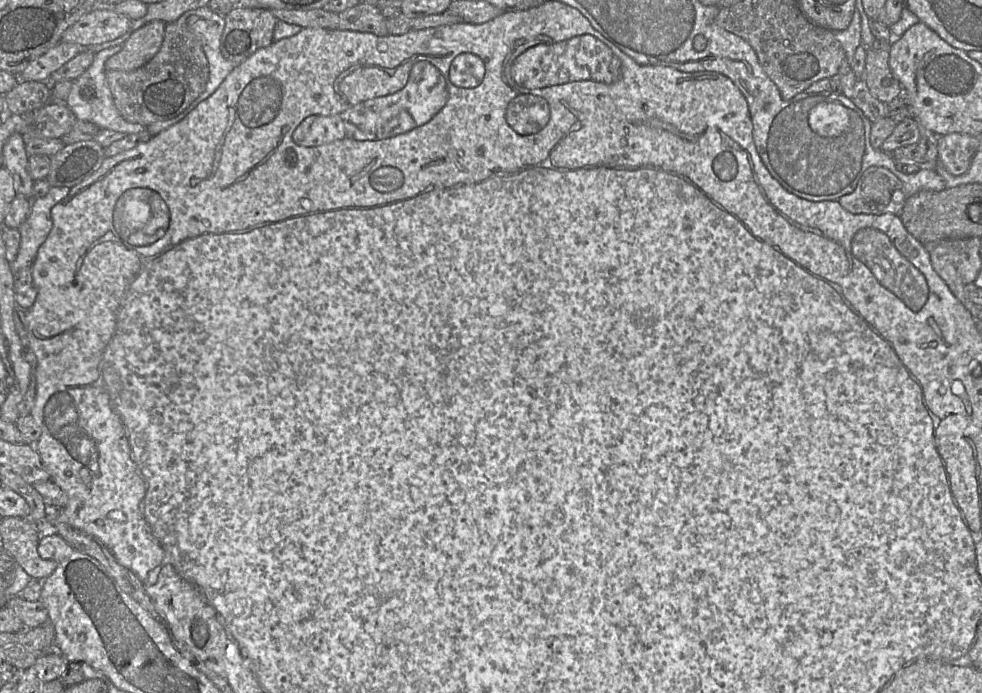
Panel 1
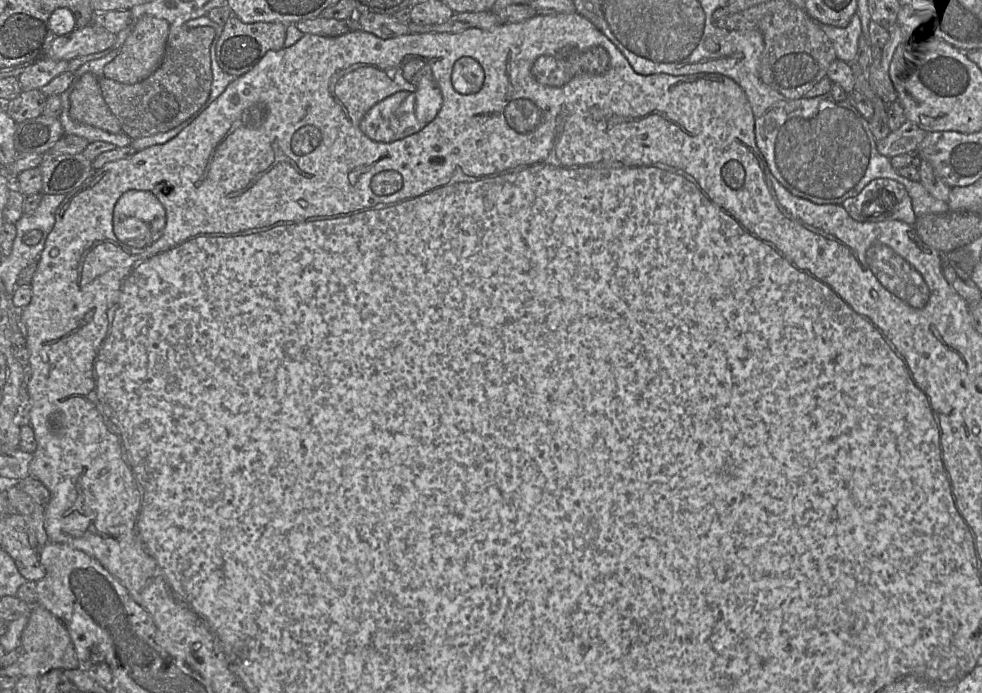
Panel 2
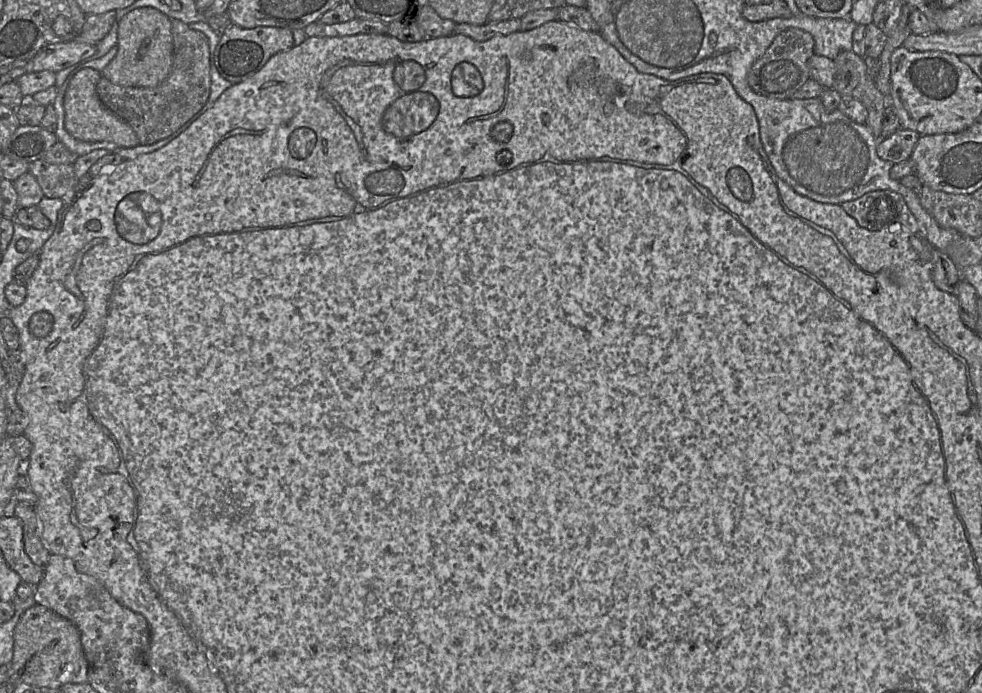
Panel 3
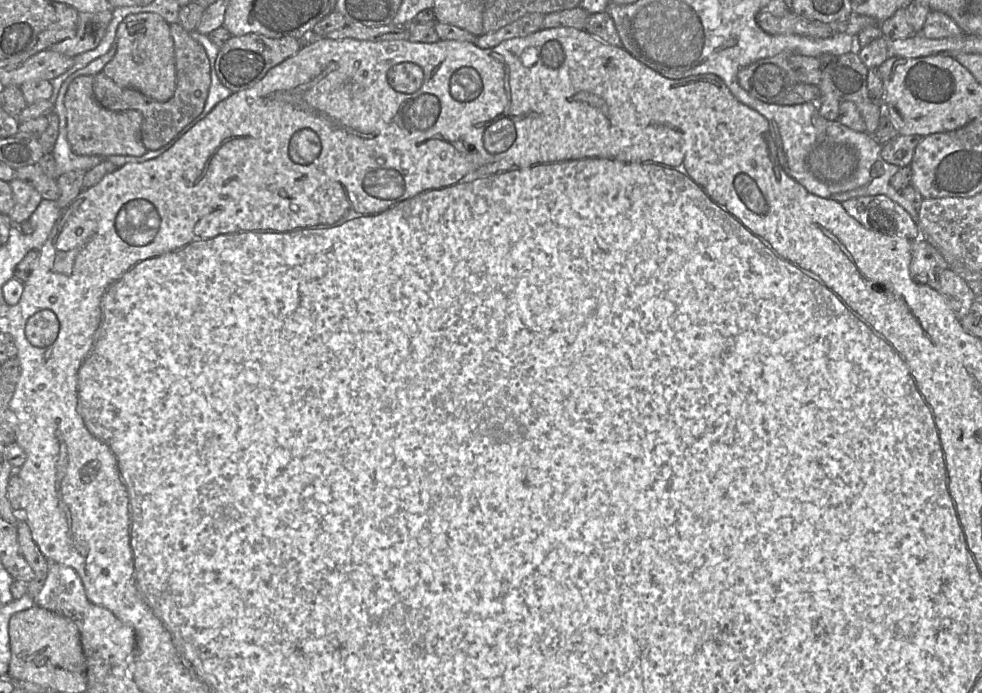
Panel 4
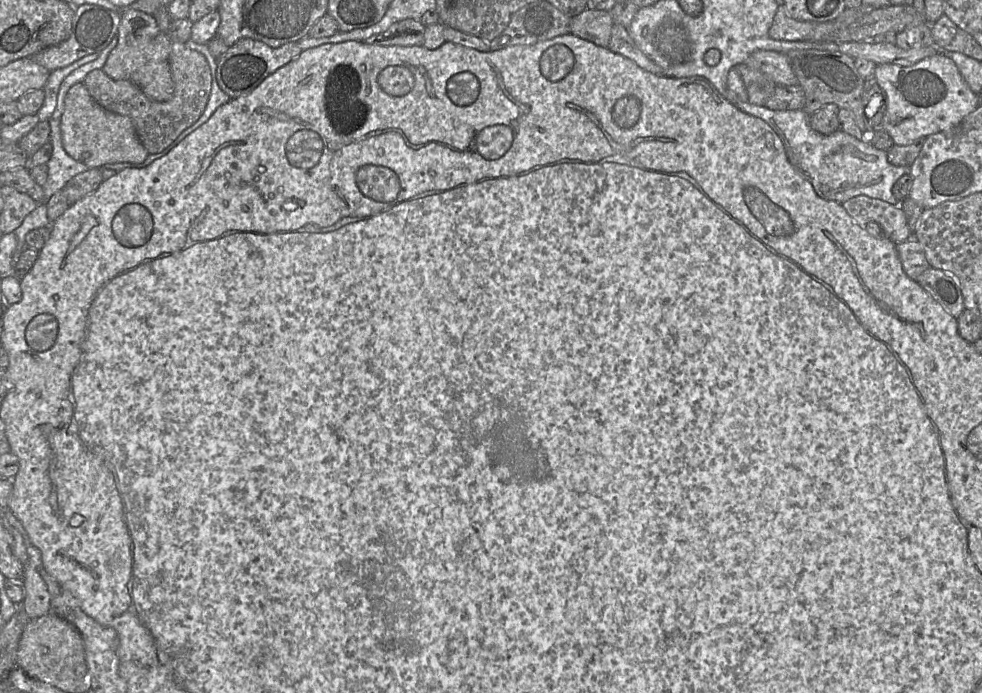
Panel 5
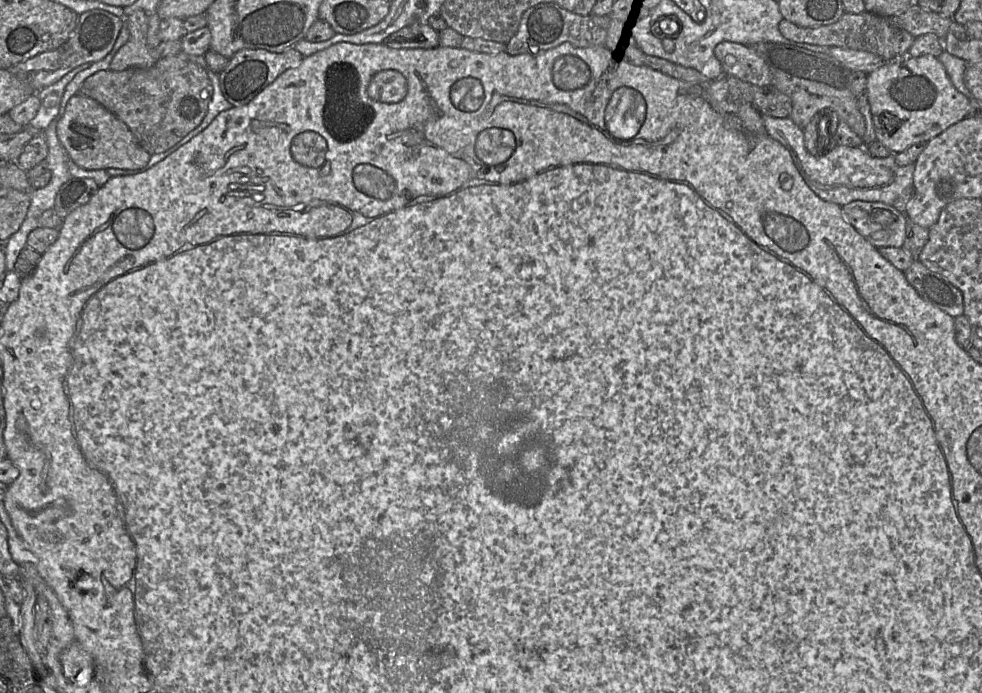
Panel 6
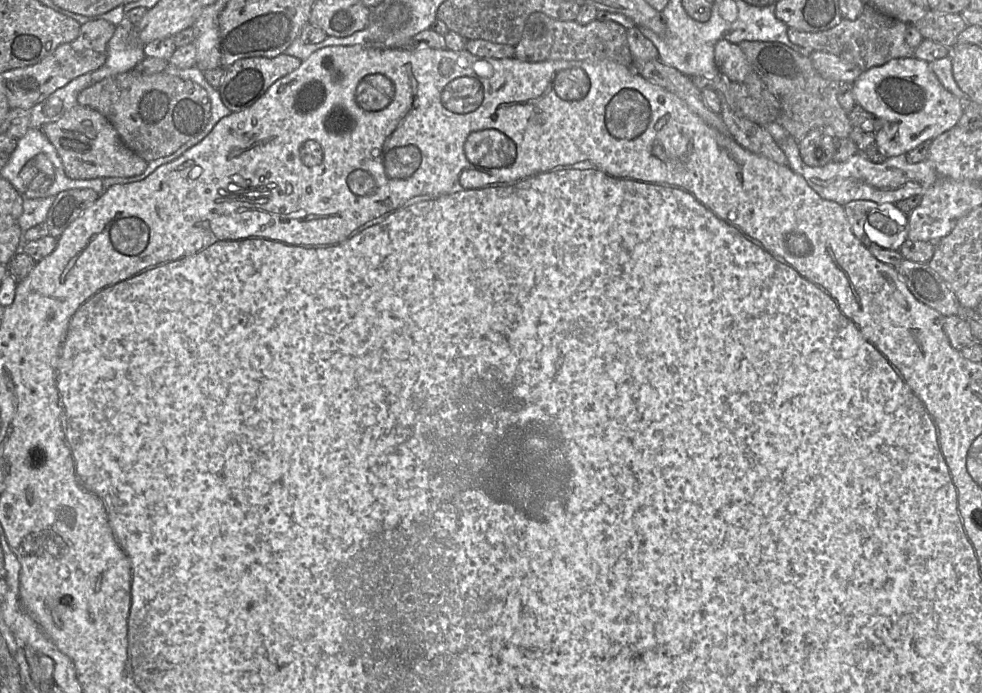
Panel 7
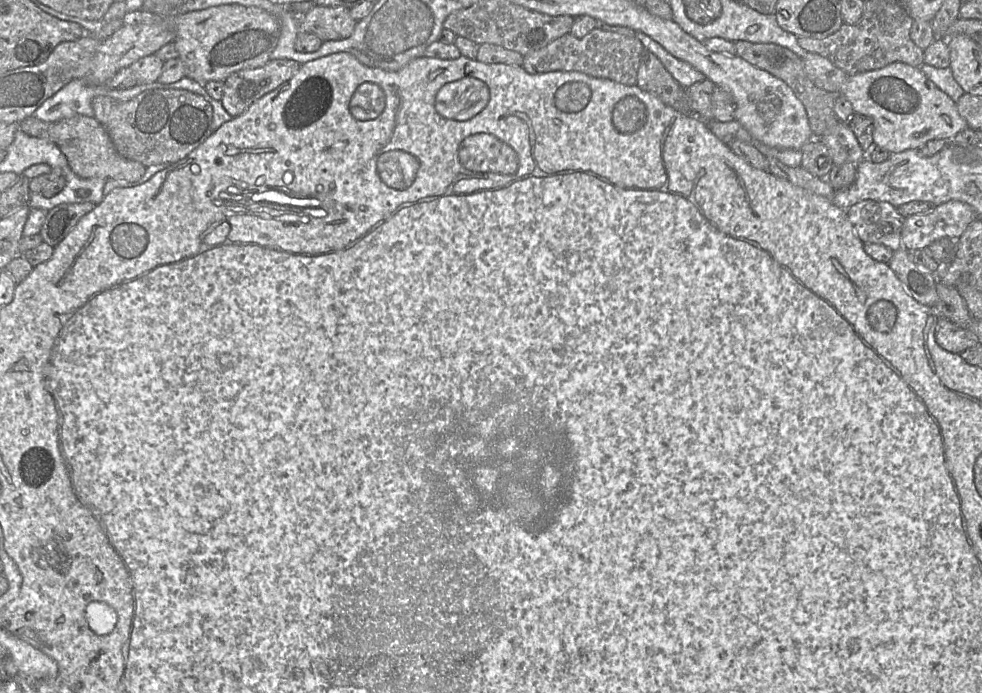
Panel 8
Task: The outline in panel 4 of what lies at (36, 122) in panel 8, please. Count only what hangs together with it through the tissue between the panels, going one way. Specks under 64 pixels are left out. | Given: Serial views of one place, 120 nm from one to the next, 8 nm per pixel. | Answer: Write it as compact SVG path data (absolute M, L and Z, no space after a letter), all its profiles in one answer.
M93 76L75 78L67 89L64 105L67 138L75 154L142 156L147 151L141 139L142 114L137 110L112 111L103 107L94 94Z

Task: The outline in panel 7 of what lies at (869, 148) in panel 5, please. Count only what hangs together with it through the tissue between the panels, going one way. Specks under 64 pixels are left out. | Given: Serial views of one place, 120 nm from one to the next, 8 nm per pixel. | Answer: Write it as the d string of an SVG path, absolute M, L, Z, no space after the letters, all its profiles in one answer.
M787 136L781 149L787 157L787 165L800 174L819 196L842 206L853 200L870 200L878 204L897 203L913 195L923 195L938 179L935 166L929 159L909 163L906 154L890 157L883 163L874 163L865 152L859 152L846 161L831 161L825 166L812 167L803 161L799 142L794 137Z

